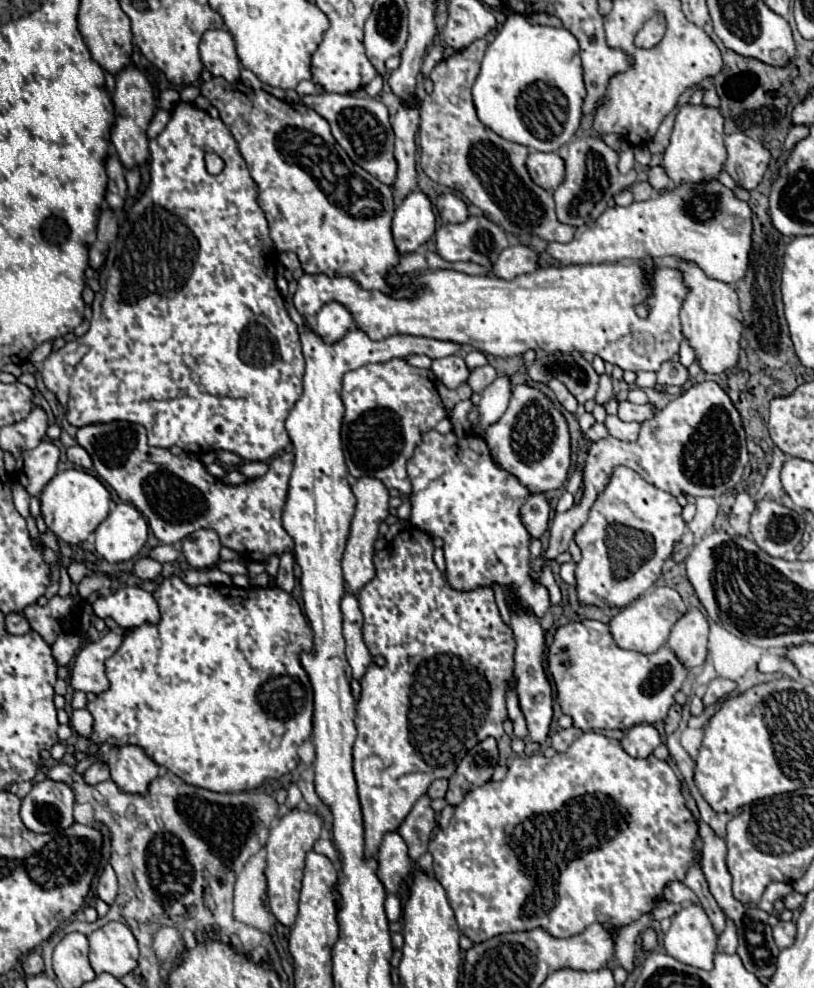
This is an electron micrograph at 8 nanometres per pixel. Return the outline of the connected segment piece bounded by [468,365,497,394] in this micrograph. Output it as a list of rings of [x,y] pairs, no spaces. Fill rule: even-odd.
[[[485,365],[485,372],[480,372],[480,374],[478,374],[478,372],[472,372],[472,374],[470,374],[468,384],[472,386],[472,390],[474,390],[476,394],[480,394],[490,382],[496,379],[496,371],[492,368],[490,365]]]

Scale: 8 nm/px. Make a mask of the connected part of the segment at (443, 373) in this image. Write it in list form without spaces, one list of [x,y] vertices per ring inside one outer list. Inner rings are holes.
[[[454,354],[454,356],[446,356],[446,358],[440,358],[440,360],[434,360],[432,362],[432,372],[436,374],[436,378],[450,390],[458,388],[460,384],[466,382],[470,370],[464,362],[462,356]]]

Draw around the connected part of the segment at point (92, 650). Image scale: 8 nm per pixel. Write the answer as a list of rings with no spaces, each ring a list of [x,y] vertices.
[[[116,628],[102,636],[98,642],[90,642],[80,650],[70,676],[74,690],[102,694],[102,690],[110,686],[110,680],[106,678],[106,658],[110,658],[110,654],[118,650],[124,636],[126,630]]]

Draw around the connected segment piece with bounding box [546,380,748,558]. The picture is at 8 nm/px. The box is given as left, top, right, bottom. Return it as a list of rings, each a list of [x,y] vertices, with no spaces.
[[[714,380],[694,382],[680,396],[668,402],[664,410],[658,410],[654,418],[642,422],[640,436],[636,442],[622,442],[614,436],[596,440],[586,458],[584,466],[584,494],[578,504],[574,504],[564,514],[558,514],[550,526],[550,546],[546,558],[556,558],[566,552],[570,540],[586,522],[594,498],[610,482],[610,474],[616,466],[628,466],[636,470],[648,484],[680,496],[712,496],[720,498],[736,488],[742,480],[744,468],[748,466],[746,432],[740,412],[732,404],[730,396]]]

